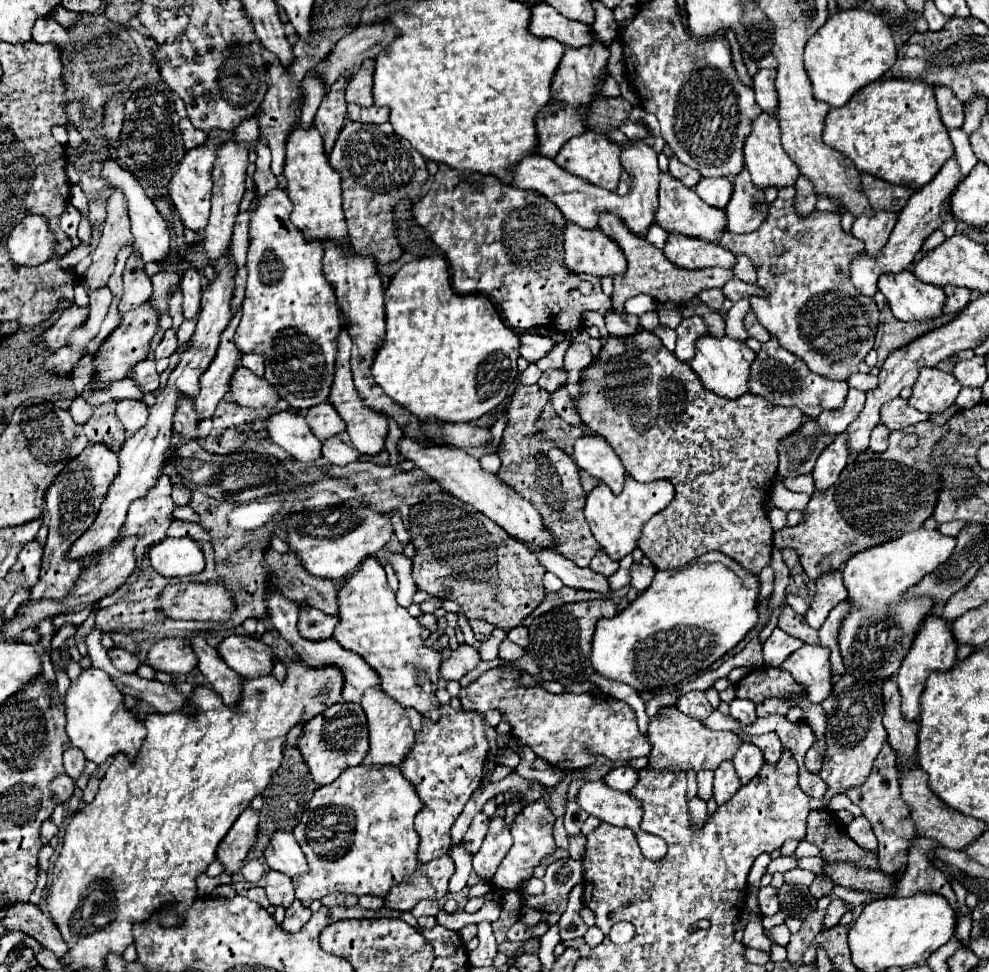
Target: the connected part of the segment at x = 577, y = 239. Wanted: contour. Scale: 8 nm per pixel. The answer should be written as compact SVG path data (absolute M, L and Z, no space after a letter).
M566 224L564 240L564 260L570 272L598 278L626 272L626 258L620 246L610 242L602 230L582 230L576 224Z

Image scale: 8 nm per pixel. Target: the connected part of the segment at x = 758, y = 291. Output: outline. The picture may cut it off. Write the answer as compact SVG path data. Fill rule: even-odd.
M732 278L730 282L726 282L726 286L722 288L722 292L724 292L724 296L730 298L732 302L738 302L740 298L766 296L766 292L764 292L760 286L756 286L756 284L746 284L746 282L738 280L738 278Z

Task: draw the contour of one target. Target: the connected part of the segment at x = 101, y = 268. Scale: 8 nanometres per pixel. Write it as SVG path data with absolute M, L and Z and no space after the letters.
M114 192L108 200L108 218L102 228L102 238L96 250L92 252L92 266L84 282L90 288L104 286L114 272L116 256L122 246L132 246L134 236L130 232L130 218L128 218L128 202L122 192Z

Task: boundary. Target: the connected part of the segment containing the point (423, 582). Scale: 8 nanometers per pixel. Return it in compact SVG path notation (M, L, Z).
M428 496L426 502L412 506L412 544L416 546L416 558L412 566L412 578L416 586L428 594L438 590L454 590L454 602L458 602L468 620L480 618L504 632L522 626L522 622L542 604L546 590L542 578L546 568L530 552L530 548L510 538L498 524L482 516L470 504L450 496Z

